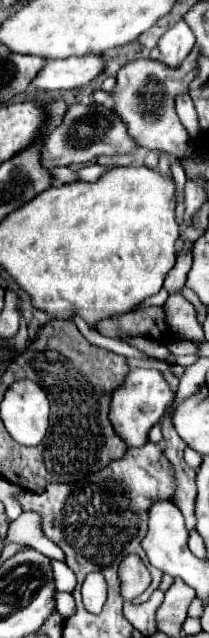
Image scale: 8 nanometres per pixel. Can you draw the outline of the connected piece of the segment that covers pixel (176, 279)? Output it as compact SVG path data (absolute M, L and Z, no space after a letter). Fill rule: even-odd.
M180 254L178 260L176 260L176 266L168 272L166 276L166 282L164 282L164 288L168 290L168 294L176 294L184 288L184 282L186 282L186 274L190 270L190 264L192 264L192 254Z

